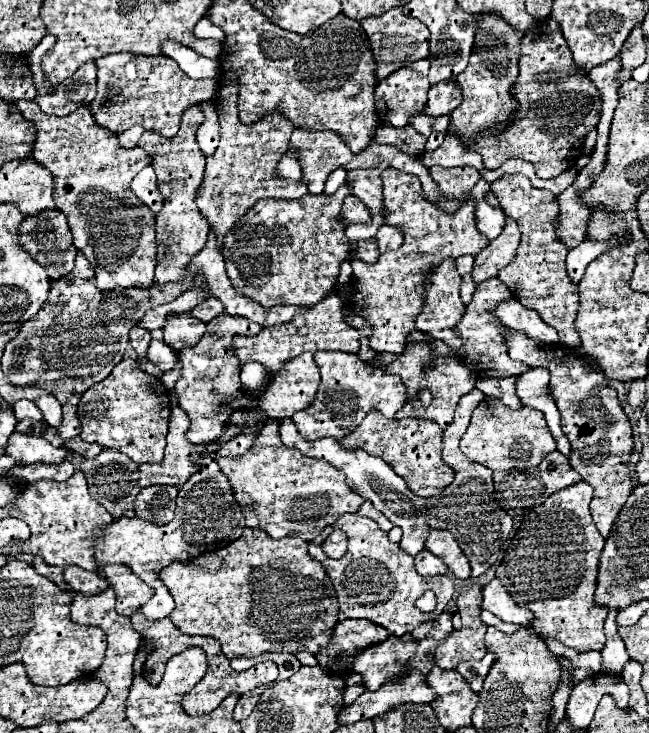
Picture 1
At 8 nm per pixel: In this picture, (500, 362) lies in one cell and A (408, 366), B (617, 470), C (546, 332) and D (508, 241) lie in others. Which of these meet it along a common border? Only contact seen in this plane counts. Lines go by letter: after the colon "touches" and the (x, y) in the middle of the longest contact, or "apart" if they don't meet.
A: touches (459, 362)
B: touches (508, 352)
C: touches (498, 316)
D: touches (487, 279)

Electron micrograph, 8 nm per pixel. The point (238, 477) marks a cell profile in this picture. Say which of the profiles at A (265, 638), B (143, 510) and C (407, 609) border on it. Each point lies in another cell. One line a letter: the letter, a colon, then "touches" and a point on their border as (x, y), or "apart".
A: touches (276, 538)
B: apart
C: touches (342, 515)

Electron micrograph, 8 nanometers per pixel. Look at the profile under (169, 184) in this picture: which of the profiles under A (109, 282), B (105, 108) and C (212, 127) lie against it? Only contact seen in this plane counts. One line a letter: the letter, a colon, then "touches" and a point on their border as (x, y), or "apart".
A: touches (155, 248)
B: touches (177, 129)
C: touches (196, 130)

